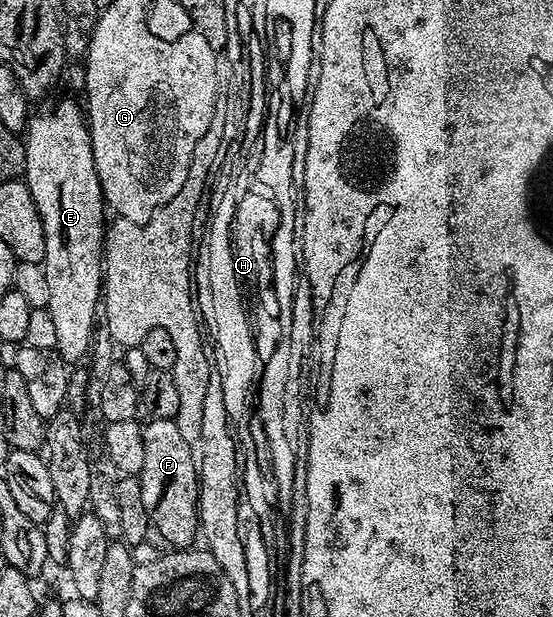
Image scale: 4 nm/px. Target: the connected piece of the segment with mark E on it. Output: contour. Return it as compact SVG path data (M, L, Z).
M59 99L48 111L32 114L25 128L27 144L27 173L25 182L29 193L33 193L33 201L37 205L37 213L41 217L41 225L45 229L45 257L42 265L45 269L45 282L49 284L49 301L46 307L53 313L57 345L55 350L68 364L75 365L87 355L90 335L94 329L94 313L101 306L101 292L105 278L105 256L103 240L105 238L105 222L103 223L103 190L97 177L97 169L93 161L91 148L91 131L85 122L85 111L71 99Z

